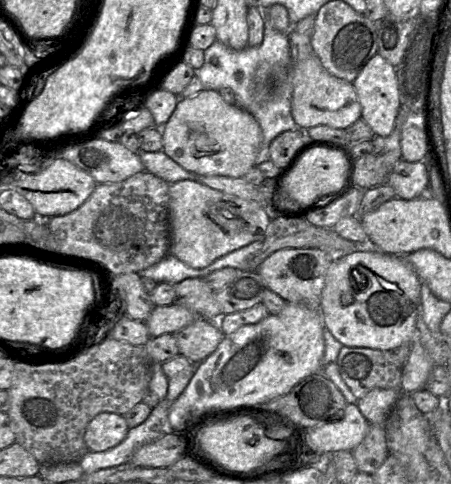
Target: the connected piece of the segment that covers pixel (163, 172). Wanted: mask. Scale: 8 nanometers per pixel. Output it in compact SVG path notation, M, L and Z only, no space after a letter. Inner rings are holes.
M161 150L158 152L141 152L140 158L144 170L165 180L170 185L182 180L191 180L200 183L200 177L189 172L172 160Z

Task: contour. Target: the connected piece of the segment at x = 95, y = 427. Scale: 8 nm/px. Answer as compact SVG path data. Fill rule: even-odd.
M103 412L87 425L84 440L90 452L102 452L121 443L127 436L129 426L124 415Z

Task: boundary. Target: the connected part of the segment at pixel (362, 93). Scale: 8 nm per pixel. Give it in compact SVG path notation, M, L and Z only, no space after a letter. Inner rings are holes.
M376 53L360 70L352 84L361 104L361 118L372 128L375 136L389 135L400 108L400 95L395 67Z

